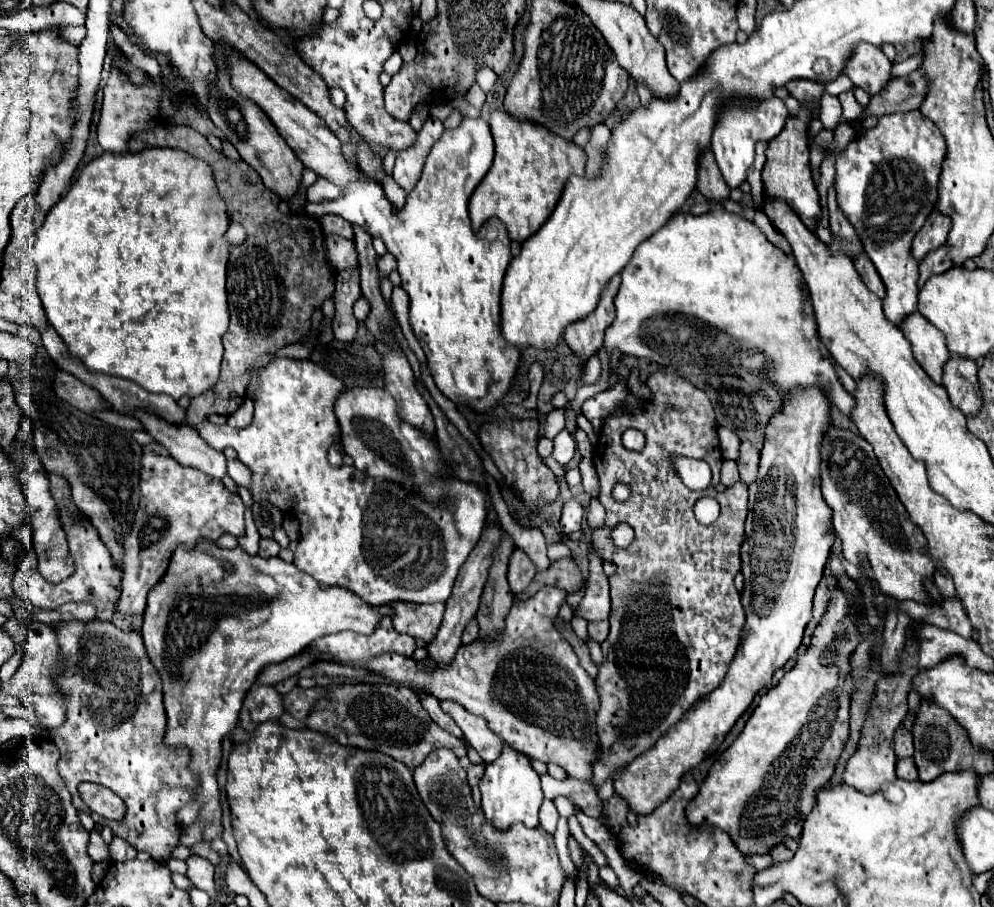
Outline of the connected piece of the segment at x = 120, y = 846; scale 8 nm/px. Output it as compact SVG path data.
M113 836L113 842L109 844L109 854L113 862L125 862L125 860L133 860L137 856L137 850L123 838Z

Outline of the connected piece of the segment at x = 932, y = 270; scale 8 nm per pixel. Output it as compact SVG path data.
M939 248L939 250L935 250L935 252L929 252L929 254L923 258L923 262L919 264L919 282L917 282L917 286L921 288L921 286L927 282L927 278L931 278L931 276L935 276L935 274L943 274L943 272L947 272L951 266L953 266L953 262L949 260L945 248Z

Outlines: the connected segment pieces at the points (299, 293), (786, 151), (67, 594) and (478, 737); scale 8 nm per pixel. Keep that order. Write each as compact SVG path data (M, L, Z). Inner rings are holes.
M157 126L149 130L141 130L129 138L129 152L141 152L151 146L171 146L185 150L187 154L195 158L203 158L211 170L213 178L219 190L219 196L227 204L227 214L231 222L237 222L245 228L247 240L239 246L231 248L229 262L227 262L227 294L229 294L229 330L223 336L223 346L225 346L225 356L221 364L221 376L219 382L205 394L191 398L191 406L187 408L187 418L185 424L201 424L205 422L211 414L221 414L221 416L231 416L245 400L245 390L247 390L247 368L253 364L253 358L263 356L267 352L275 352L287 344L301 342L303 336L311 330L311 316L315 310L321 310L323 302L333 296L335 290L335 272L331 264L327 262L325 256L325 234L321 228L319 218L309 216L305 212L301 214L283 214L279 210L279 196L265 188L261 182L259 174L245 162L245 160L231 160L225 156L225 152L211 148L199 132L195 132L189 126Z
M801 106L801 112L797 118L789 116L783 132L775 136L769 142L767 148L767 162L763 168L763 186L765 186L765 198L769 200L783 200L795 210L795 214L801 218L801 222L815 232L817 222L821 218L821 206L819 206L819 194L811 178L809 168L809 148L807 148L807 124L811 122L811 114L807 106Z
M59 508L59 520L61 520L65 536L67 536L69 552L75 560L75 572L59 584L47 584L37 568L23 566L23 574L19 570L13 578L15 592L19 596L23 596L27 602L31 602L33 606L45 608L45 610L57 610L59 606L69 604L69 602L89 602L97 610L97 620L111 620L115 602L119 598L121 574L117 568L113 568L113 560L111 560L107 546L103 546L99 532L91 524L91 520L85 518L85 514L81 514L81 512L73 514L67 508Z
M441 702L441 708L453 716L453 720L459 724L459 728L465 734L465 740L479 752L479 756L491 764L503 750L503 738L499 738L499 734L495 734L489 726L485 718L479 718L467 710L463 710L463 706L455 704L455 702Z

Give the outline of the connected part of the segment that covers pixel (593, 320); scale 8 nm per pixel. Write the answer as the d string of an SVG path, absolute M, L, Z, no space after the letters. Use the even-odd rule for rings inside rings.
M615 276L607 288L601 294L601 300L597 304L597 308L583 320L567 326L567 332L563 334L567 346L583 360L587 360L589 356L593 356L601 346L603 346L603 336L605 330L609 328L609 324L615 318L615 306L613 306L613 298L619 290L619 276Z

